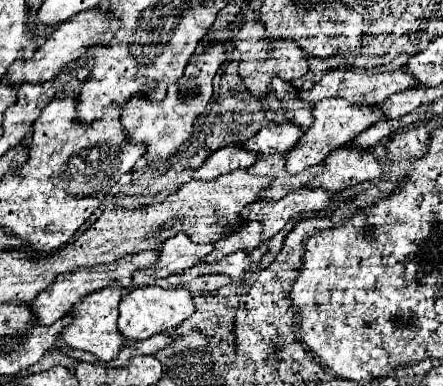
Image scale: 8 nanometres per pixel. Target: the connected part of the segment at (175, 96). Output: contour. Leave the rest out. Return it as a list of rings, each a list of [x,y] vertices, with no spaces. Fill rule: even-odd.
[[[211,46],[203,48],[199,54],[193,54],[183,76],[167,88],[167,94],[161,102],[147,102],[145,98],[137,96],[131,98],[123,106],[121,124],[125,130],[125,136],[131,144],[145,146],[145,158],[151,168],[159,168],[165,164],[173,150],[179,150],[195,132],[195,122],[205,112],[211,96],[213,96],[213,76],[217,74],[219,66],[225,62],[225,48],[223,46]]]

